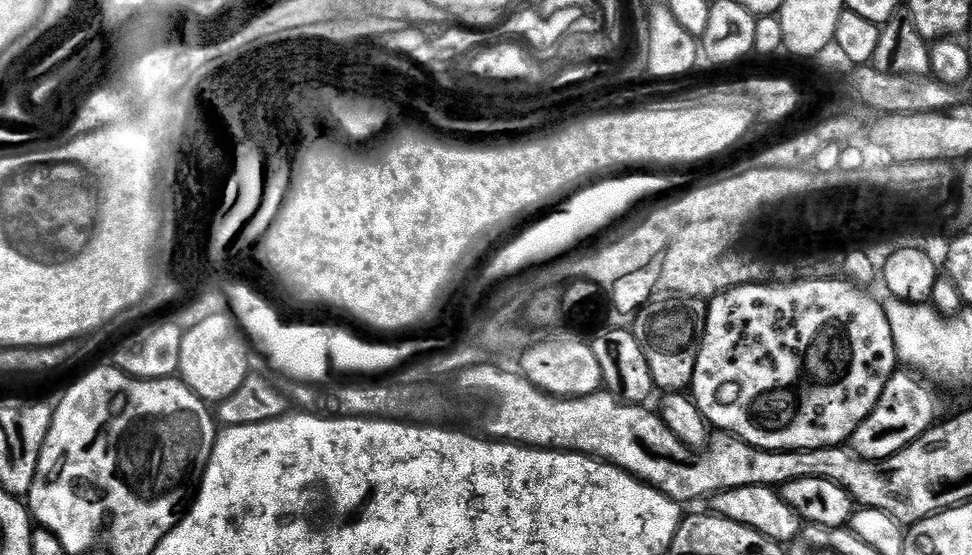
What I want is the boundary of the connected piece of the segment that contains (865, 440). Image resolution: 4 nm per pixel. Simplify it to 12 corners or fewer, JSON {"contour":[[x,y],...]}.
{"contour":[[897,370],[850,447],[893,456],[937,423],[940,404]]}

